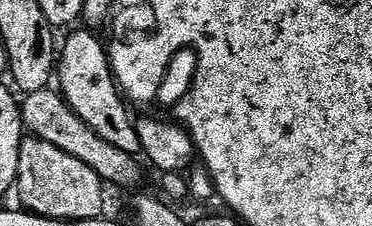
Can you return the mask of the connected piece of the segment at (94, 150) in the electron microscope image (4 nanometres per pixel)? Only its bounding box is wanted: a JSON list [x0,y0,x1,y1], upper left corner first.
[21,87,142,188]

